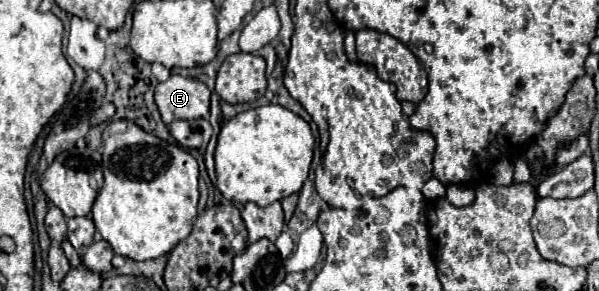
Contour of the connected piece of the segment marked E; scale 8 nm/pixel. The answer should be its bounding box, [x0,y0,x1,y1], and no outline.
[155,75,209,125]

